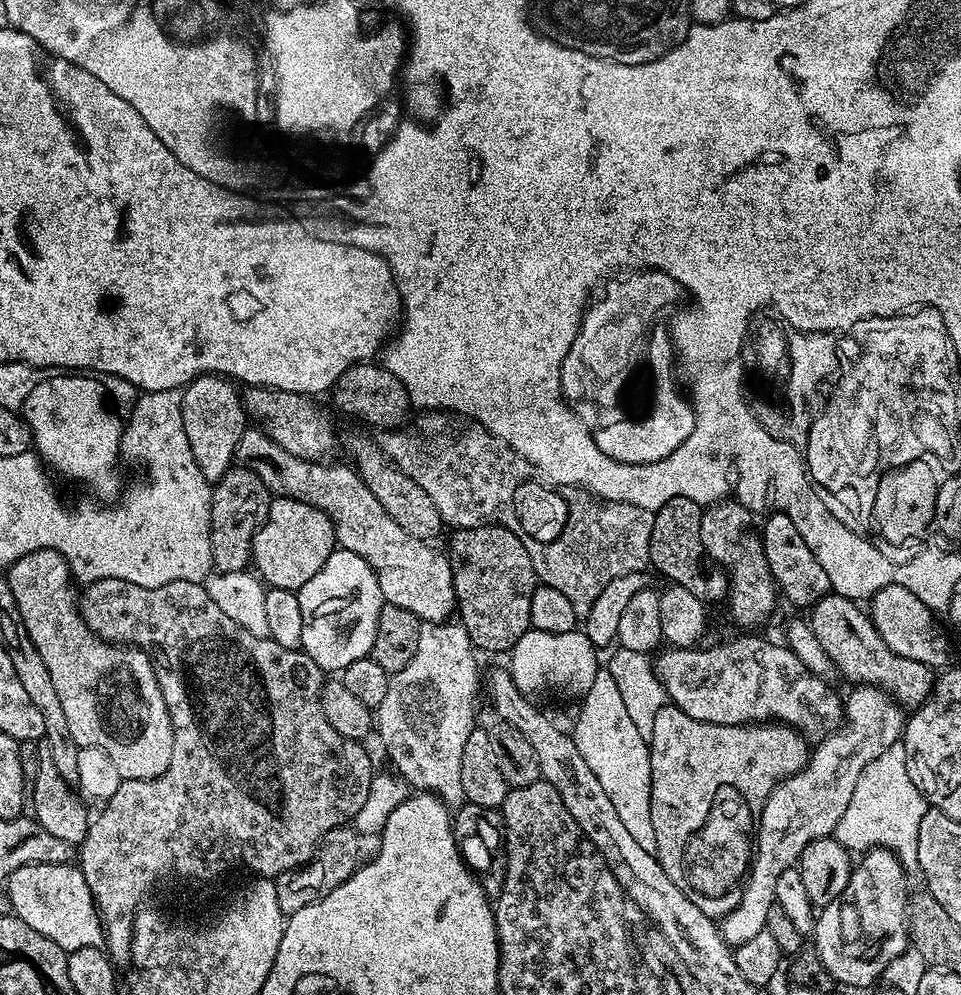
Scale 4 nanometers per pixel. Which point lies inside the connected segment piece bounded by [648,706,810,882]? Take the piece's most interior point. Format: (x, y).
(687, 757)

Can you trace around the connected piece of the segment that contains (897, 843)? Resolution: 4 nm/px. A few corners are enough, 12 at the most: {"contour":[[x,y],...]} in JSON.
{"contour":[[895,746],[863,770],[834,839],[912,874],[930,805]]}

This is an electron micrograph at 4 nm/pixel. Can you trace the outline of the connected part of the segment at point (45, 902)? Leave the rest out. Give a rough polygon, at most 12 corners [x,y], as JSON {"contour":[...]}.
{"contour":[[77,865],[6,878],[13,913],[66,953],[104,944]]}

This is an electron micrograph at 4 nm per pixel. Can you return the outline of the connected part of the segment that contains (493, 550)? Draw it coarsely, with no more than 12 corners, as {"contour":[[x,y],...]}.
{"contour":[[503,524],[458,528],[446,555],[481,653],[530,628],[538,575]]}

